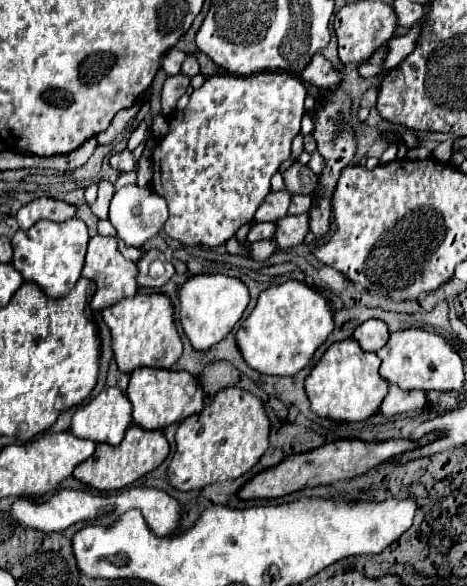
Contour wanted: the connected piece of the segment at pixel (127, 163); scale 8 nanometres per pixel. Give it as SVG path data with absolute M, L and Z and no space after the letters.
M123 150L123 152L113 154L109 164L119 172L131 172L135 168L135 158L133 158L133 154L129 150Z

